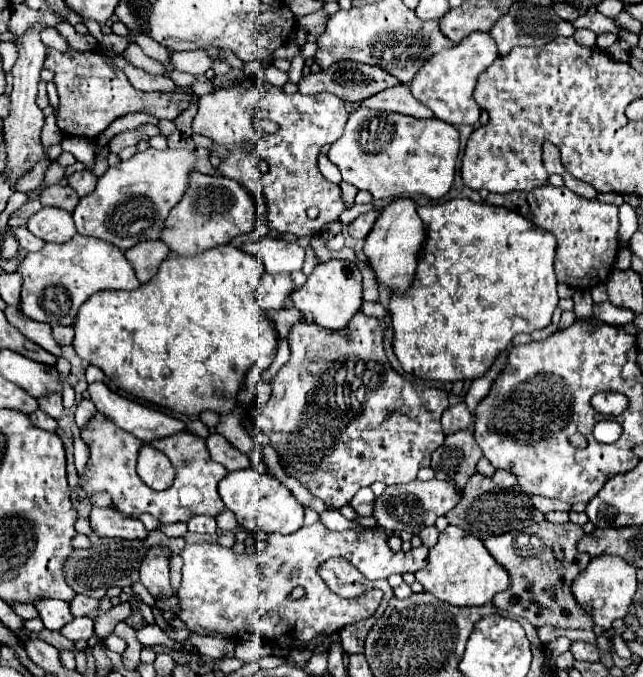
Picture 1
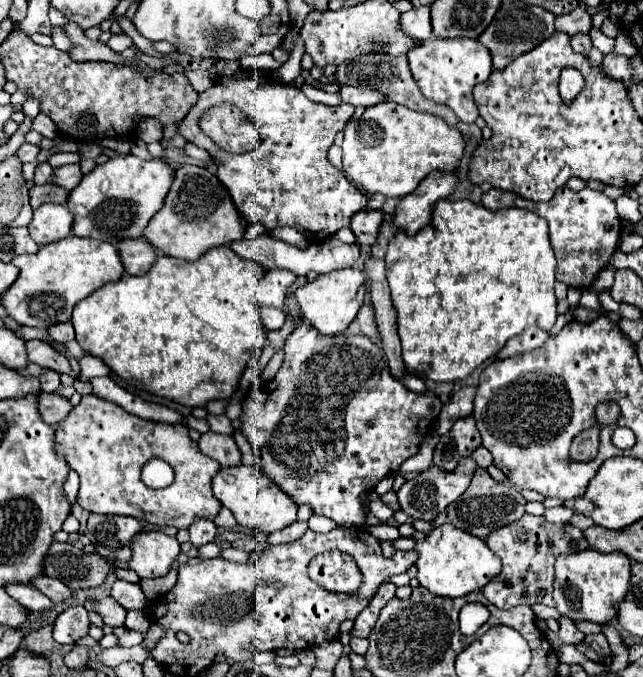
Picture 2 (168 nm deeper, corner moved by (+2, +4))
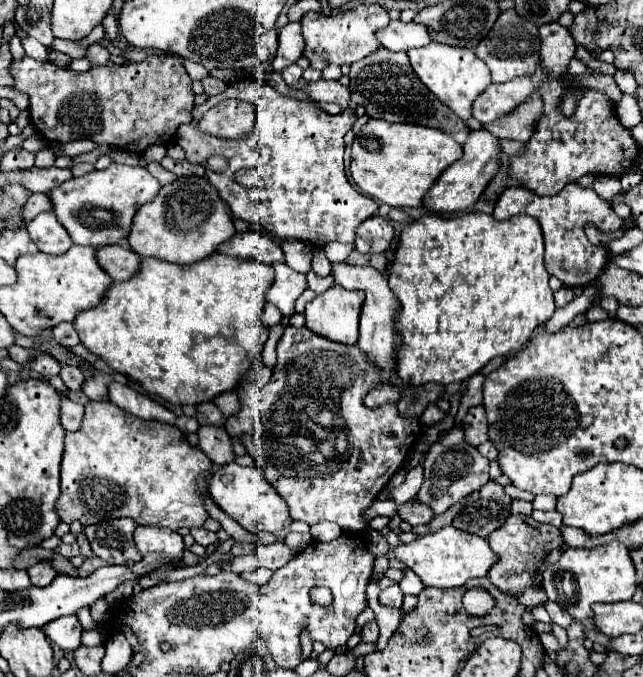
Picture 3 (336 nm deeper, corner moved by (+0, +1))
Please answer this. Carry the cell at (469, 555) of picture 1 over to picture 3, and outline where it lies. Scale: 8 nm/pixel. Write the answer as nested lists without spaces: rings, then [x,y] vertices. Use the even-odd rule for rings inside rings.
[[[453,526],[437,530],[435,534],[427,534],[417,538],[411,544],[401,544],[397,548],[397,558],[403,560],[425,586],[435,588],[459,588],[471,578],[487,576],[489,568],[497,562],[497,554],[489,548],[487,540],[479,536],[471,536],[469,532],[459,532]]]

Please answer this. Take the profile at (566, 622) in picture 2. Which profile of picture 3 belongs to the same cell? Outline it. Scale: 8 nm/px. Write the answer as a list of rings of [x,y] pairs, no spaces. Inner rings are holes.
[[[547,602],[545,604],[545,610],[547,610],[547,614],[551,616],[551,620],[553,620],[553,624],[557,624],[557,626],[561,626],[561,628],[569,628],[571,626],[571,616],[567,616],[567,612],[563,612],[563,608],[559,608],[557,604],[551,604],[551,602]]]

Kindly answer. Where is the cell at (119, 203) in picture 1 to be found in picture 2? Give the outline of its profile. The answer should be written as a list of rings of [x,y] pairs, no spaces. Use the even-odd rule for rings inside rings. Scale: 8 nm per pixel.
[[[135,155],[113,157],[107,163],[97,165],[67,197],[65,205],[73,215],[73,235],[93,237],[111,245],[117,245],[115,239],[141,237],[149,219],[161,209],[173,175],[175,171],[171,171],[161,159],[143,161]]]

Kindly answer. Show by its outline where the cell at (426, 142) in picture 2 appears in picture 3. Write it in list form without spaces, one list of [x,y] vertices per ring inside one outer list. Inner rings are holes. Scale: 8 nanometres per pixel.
[[[369,118],[363,132],[355,136],[351,146],[351,178],[359,192],[393,208],[417,208],[433,180],[463,156],[463,146],[445,132],[421,124],[387,122],[385,118]]]

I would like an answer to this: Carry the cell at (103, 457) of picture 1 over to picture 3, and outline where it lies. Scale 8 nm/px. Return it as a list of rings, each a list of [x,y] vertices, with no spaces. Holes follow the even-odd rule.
[[[89,400],[77,432],[65,434],[65,450],[61,460],[61,496],[57,500],[57,512],[61,522],[71,524],[79,520],[83,526],[99,524],[113,518],[133,518],[141,526],[159,526],[179,530],[181,526],[203,526],[209,518],[201,492],[209,492],[213,476],[213,462],[187,442],[185,434],[171,424],[145,422],[133,418],[109,400]]]

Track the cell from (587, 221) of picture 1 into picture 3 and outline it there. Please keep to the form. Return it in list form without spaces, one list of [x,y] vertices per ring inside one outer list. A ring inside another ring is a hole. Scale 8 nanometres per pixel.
[[[571,182],[559,196],[535,196],[525,188],[507,188],[495,204],[493,216],[497,220],[511,218],[515,214],[529,214],[539,220],[545,242],[547,242],[547,258],[545,268],[551,276],[555,276],[563,286],[589,286],[599,278],[599,274],[609,264],[609,250],[607,246],[591,244],[585,234],[585,224],[595,224],[601,232],[609,234],[621,226],[621,218],[613,212],[611,202],[603,200],[595,190],[581,188],[579,184]]]

